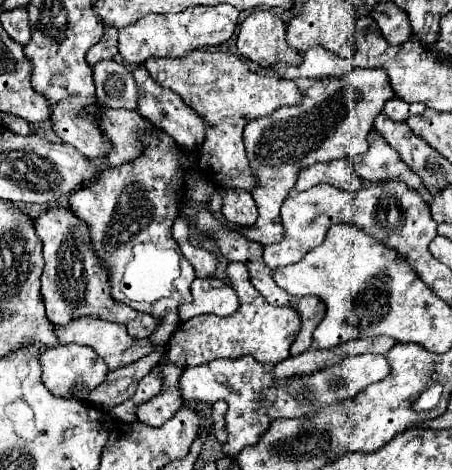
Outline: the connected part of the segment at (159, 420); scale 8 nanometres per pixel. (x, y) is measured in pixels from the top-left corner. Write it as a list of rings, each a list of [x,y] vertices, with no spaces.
[[[165,365],[165,369],[163,369],[163,383],[165,383],[163,393],[153,397],[145,405],[139,405],[139,413],[137,413],[139,421],[143,421],[151,427],[159,427],[179,411],[179,407],[183,405],[183,399],[179,395],[179,375],[181,375],[179,367]]]

